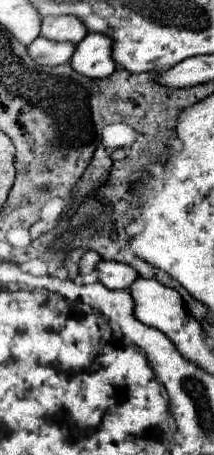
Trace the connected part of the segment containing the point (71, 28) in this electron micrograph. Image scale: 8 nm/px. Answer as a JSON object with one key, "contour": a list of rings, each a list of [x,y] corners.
{"contour":[[[46,16],[42,20],[42,32],[40,36],[46,36],[50,40],[58,42],[74,42],[78,44],[88,34],[84,22],[78,16]]]}

